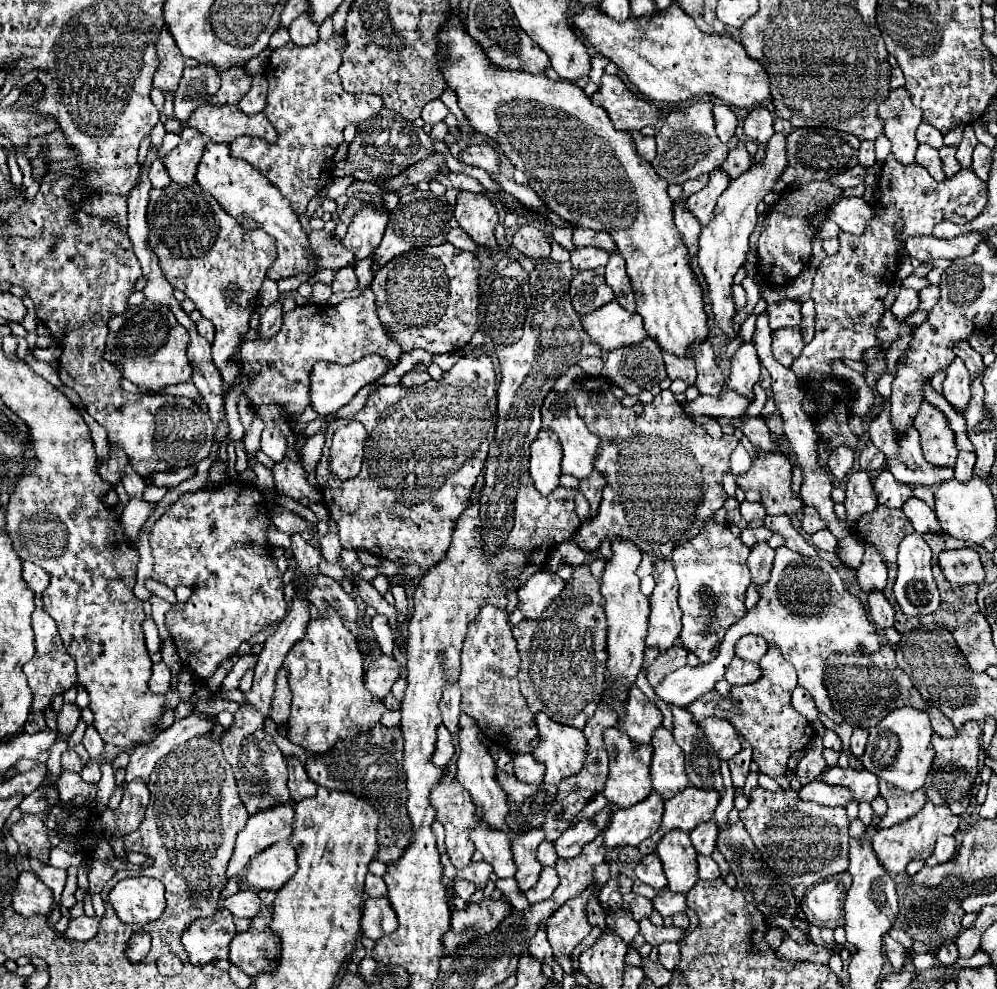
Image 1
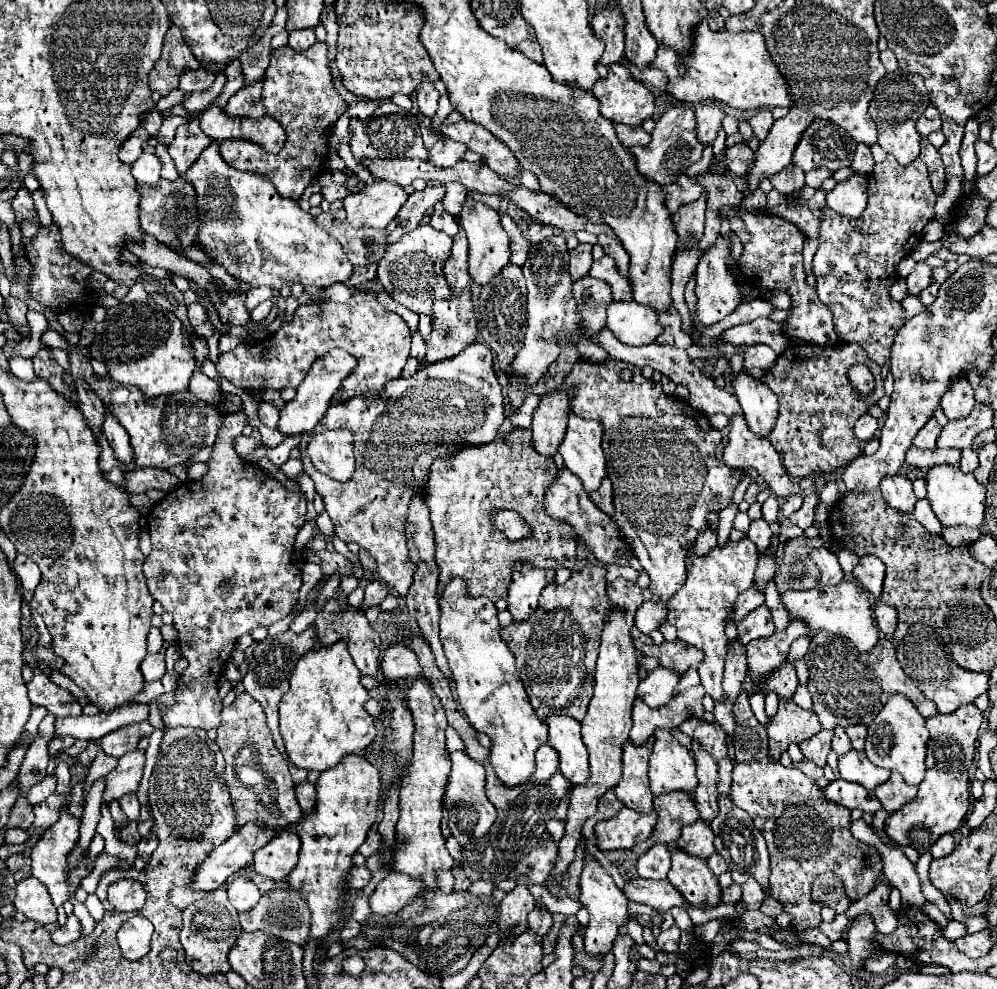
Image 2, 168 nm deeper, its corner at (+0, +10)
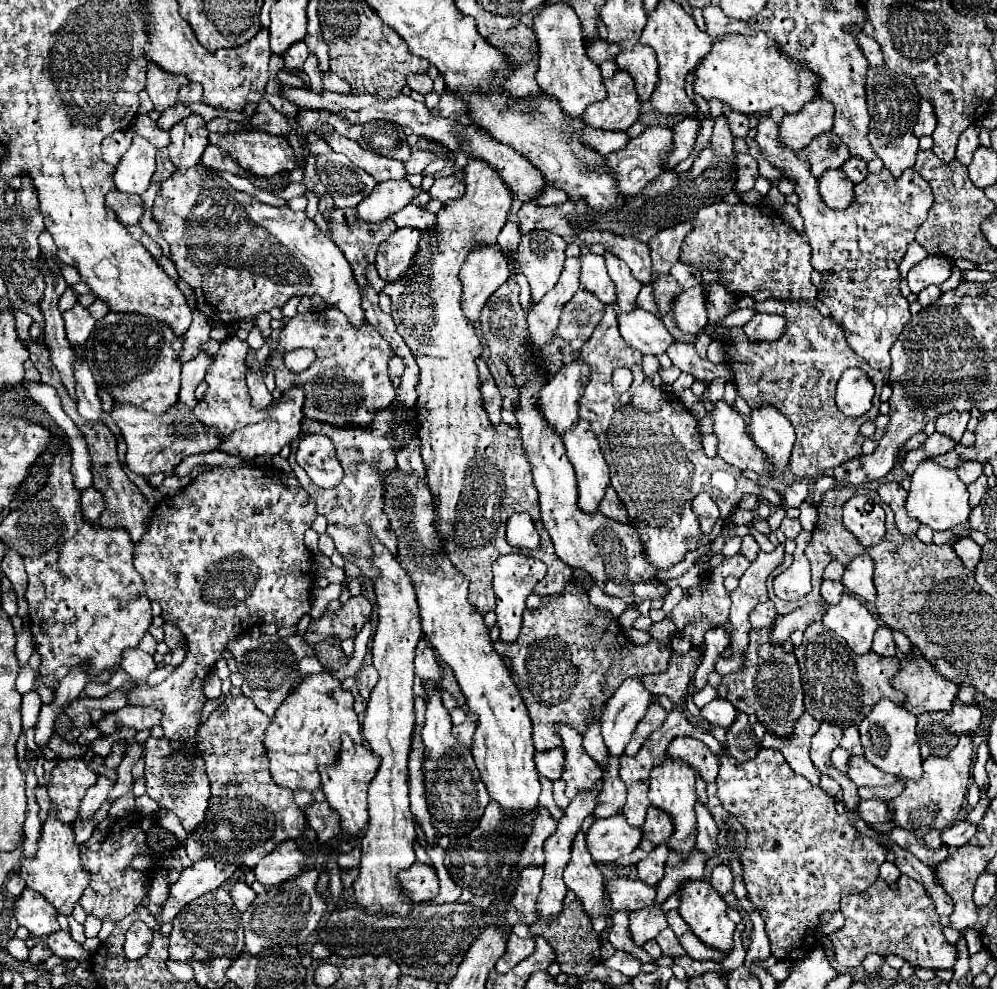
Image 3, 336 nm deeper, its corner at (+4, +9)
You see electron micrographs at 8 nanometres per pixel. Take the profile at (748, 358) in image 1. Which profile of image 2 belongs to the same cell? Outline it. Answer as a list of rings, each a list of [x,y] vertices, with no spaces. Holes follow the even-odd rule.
[[[746,369],[736,373],[730,381],[732,393],[738,397],[748,427],[760,435],[768,437],[774,427],[778,415],[778,399],[776,395],[756,377],[752,377]]]

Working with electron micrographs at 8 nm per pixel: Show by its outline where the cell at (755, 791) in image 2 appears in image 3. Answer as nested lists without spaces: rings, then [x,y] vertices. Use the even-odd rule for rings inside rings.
[[[762,748],[756,754],[754,760],[748,760],[748,762],[742,762],[742,764],[736,762],[730,754],[722,754],[718,758],[720,758],[720,770],[718,770],[718,778],[716,778],[718,798],[724,804],[724,808],[746,828],[746,848],[750,850],[750,854],[742,854],[740,864],[742,864],[742,878],[744,878],[744,884],[746,884],[746,890],[748,890],[748,900],[756,906],[756,910],[760,912],[760,916],[766,922],[766,932],[770,936],[772,956],[776,960],[790,960],[790,962],[804,960],[806,954],[808,954],[808,950],[816,944],[816,930],[818,930],[818,918],[820,918],[820,914],[822,912],[836,912],[840,908],[840,898],[842,896],[846,896],[846,894],[858,894],[858,892],[868,890],[868,886],[878,878],[878,868],[886,860],[886,850],[874,838],[860,834],[858,828],[848,820],[846,814],[838,814],[836,808],[834,808],[834,798],[830,798],[820,786],[812,786],[804,776],[796,774],[788,766],[788,762],[784,760],[784,756],[778,750],[764,750]]]

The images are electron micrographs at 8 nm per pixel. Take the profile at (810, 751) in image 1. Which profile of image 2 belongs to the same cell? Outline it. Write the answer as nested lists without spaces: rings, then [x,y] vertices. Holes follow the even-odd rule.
[[[822,729],[818,735],[814,735],[812,739],[806,739],[800,745],[802,755],[822,768],[827,762],[828,753],[830,753],[830,741],[832,741],[832,731]]]

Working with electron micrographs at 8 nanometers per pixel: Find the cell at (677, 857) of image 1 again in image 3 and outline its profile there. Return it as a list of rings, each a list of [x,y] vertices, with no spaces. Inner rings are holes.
[[[694,880],[692,884],[688,884],[688,888],[684,888],[684,892],[680,892],[680,916],[686,920],[686,924],[690,926],[690,930],[708,946],[722,950],[724,954],[728,954],[734,948],[734,930],[736,924],[730,922],[730,918],[726,916],[726,902],[722,900],[722,896],[712,888],[712,884],[702,882],[702,880]]]

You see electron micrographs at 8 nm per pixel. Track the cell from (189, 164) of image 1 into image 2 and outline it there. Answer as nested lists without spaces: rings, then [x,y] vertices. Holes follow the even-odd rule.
[[[190,119],[184,125],[180,125],[176,129],[174,141],[168,147],[178,173],[184,175],[210,143],[212,143],[212,139],[208,139],[208,135],[204,135],[204,131],[198,125],[198,119]]]

